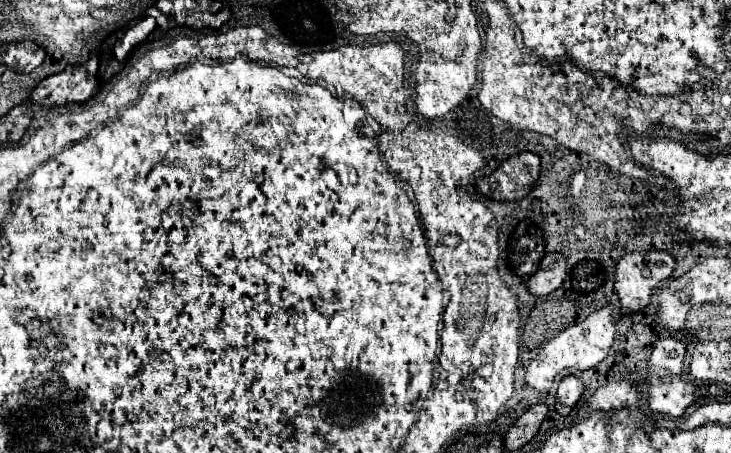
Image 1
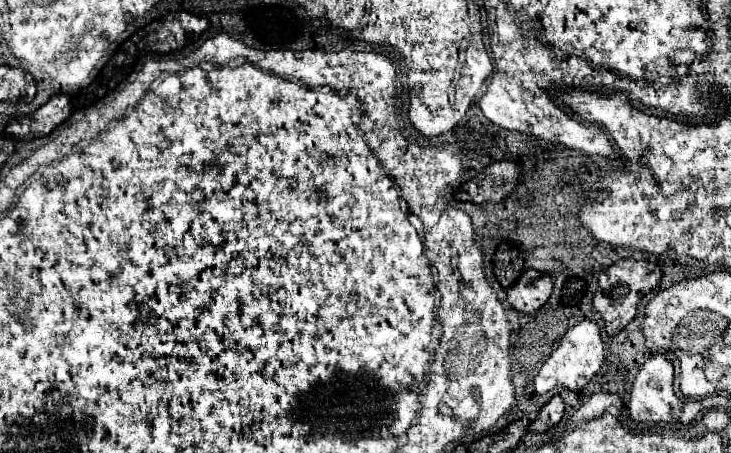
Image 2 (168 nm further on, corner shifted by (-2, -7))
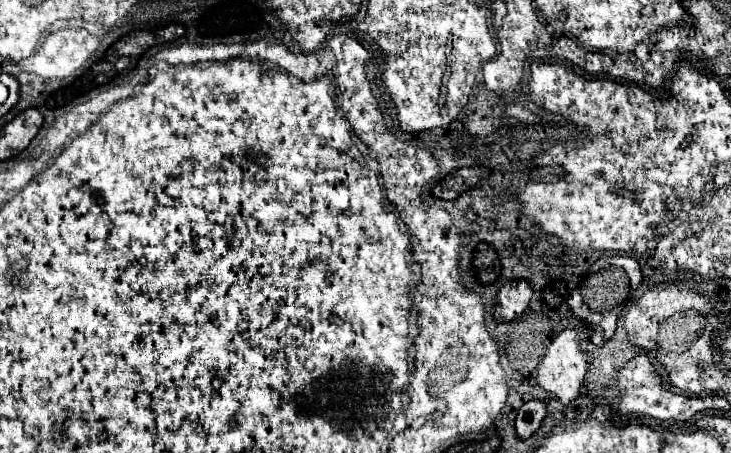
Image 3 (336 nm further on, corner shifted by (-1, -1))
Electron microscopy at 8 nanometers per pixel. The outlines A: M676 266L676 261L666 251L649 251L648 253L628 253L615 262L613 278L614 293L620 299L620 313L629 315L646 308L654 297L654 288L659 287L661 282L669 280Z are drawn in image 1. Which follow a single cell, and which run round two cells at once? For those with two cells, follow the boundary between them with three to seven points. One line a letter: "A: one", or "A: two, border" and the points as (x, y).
A: one

